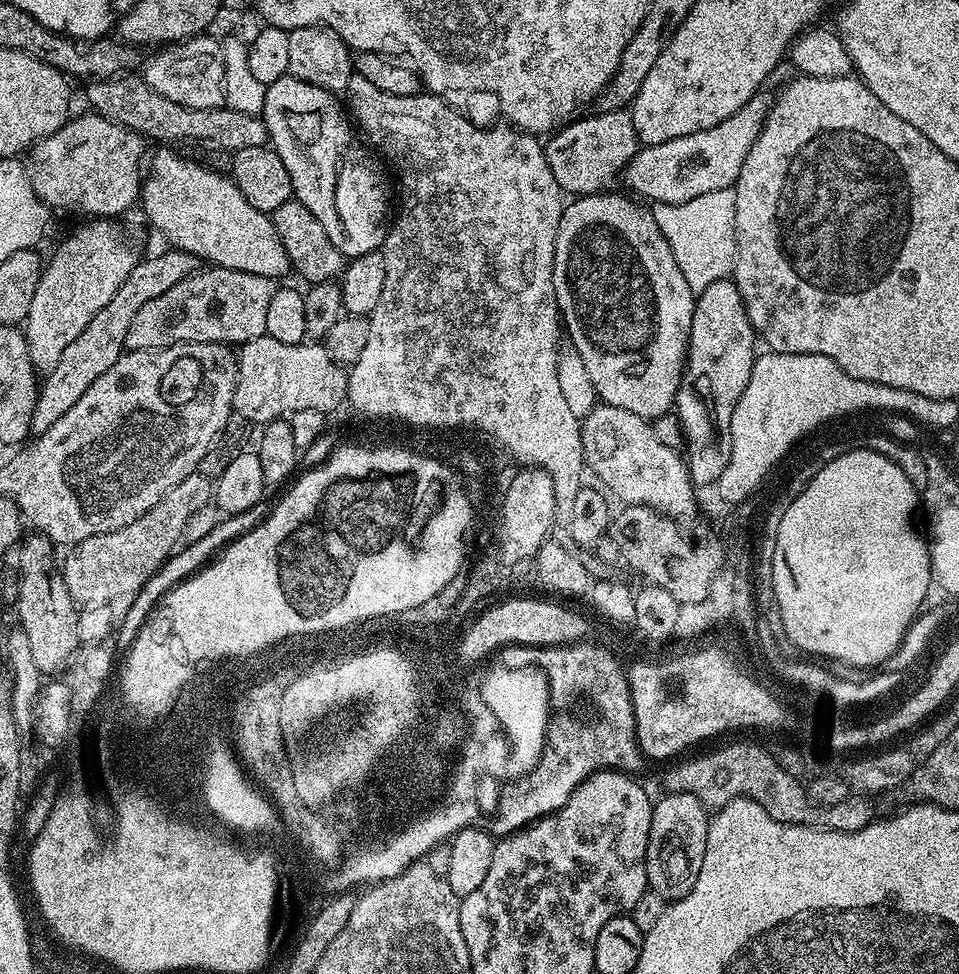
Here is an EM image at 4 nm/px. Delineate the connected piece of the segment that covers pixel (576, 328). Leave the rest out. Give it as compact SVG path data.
M605 190L594 196L578 196L565 207L562 222L558 222L558 242L554 242L554 294L567 339L576 345L578 354L582 354L582 362L586 362L586 371L590 373L590 382L594 382L597 397L605 404L630 410L630 414L638 414L642 419L652 422L657 416L673 411L688 359L690 326L694 318L696 296L690 286L686 286L686 278L682 276L682 270L674 260L674 250L670 250L670 242L666 242L662 230L658 230L658 222L654 222L651 211L635 199L627 200L614 193L615 191Z

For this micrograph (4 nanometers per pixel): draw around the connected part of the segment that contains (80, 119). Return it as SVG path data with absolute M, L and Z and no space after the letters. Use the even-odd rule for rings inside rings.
M95 114L87 115L73 115L68 123L62 125L54 134L32 145L32 161L27 161L26 164L28 176L38 198L48 205L49 209L73 208L76 212L85 212L85 217L88 218L116 218L119 217L119 212L126 211L131 204L135 205L139 201L142 165L146 160L146 140L126 126L115 124Z

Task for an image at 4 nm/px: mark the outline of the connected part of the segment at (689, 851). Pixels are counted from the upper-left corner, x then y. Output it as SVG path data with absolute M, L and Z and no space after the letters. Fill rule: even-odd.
M668 792L661 800L657 799L652 806L650 818L650 838L646 846L646 874L651 891L660 895L665 902L680 900L698 882L698 870L702 870L702 858L706 858L706 838L708 837L709 809L694 794L685 792Z

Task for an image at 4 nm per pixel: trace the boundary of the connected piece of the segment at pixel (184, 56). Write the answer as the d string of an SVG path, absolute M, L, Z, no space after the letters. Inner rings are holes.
M212 34L192 36L153 52L156 53L149 58L142 79L162 98L187 108L219 108L225 103L223 50L221 41Z

